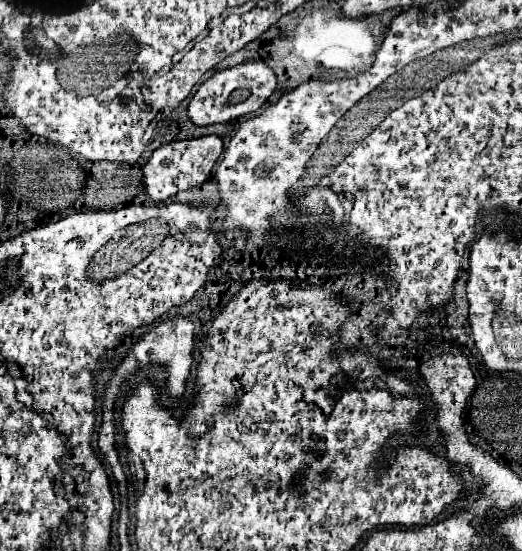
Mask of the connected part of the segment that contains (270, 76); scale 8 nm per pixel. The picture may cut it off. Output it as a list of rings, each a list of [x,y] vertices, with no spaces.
[[[246,62],[228,70],[220,70],[200,84],[188,104],[188,116],[196,126],[228,122],[256,112],[276,90],[276,74],[264,62]]]

